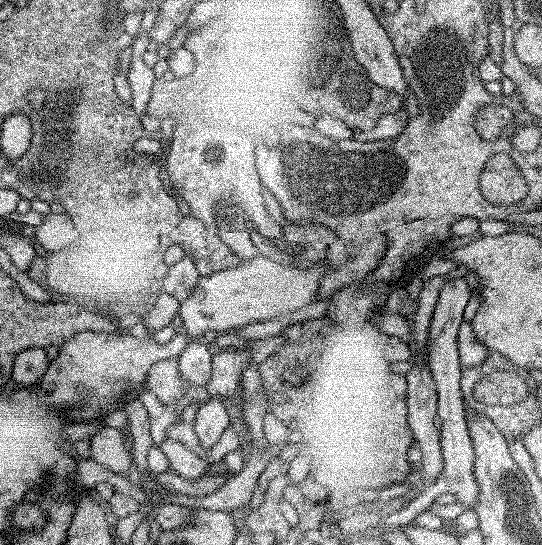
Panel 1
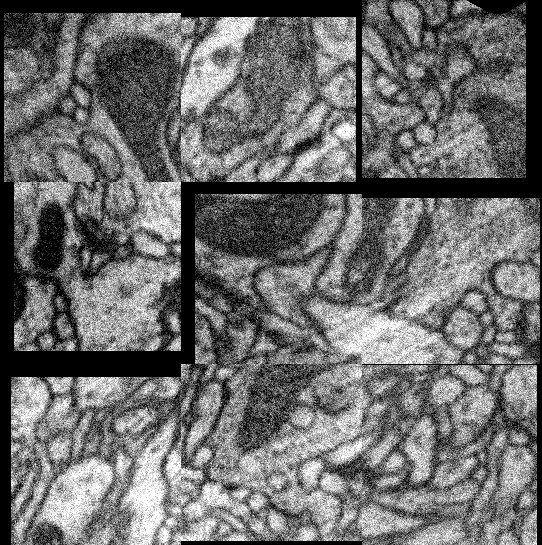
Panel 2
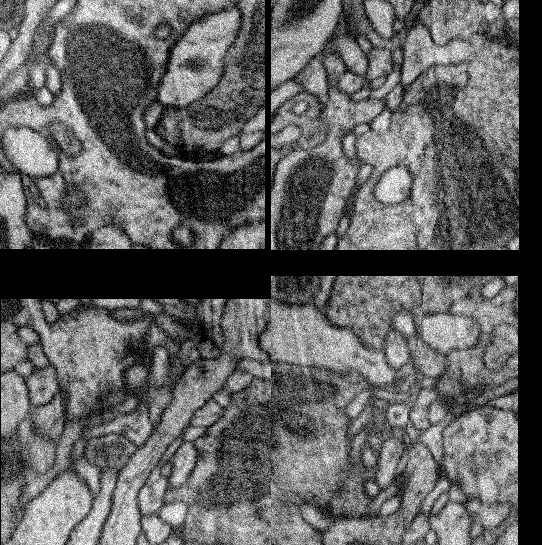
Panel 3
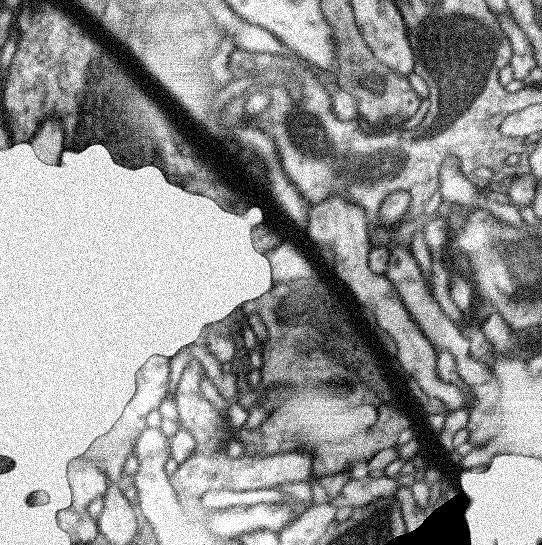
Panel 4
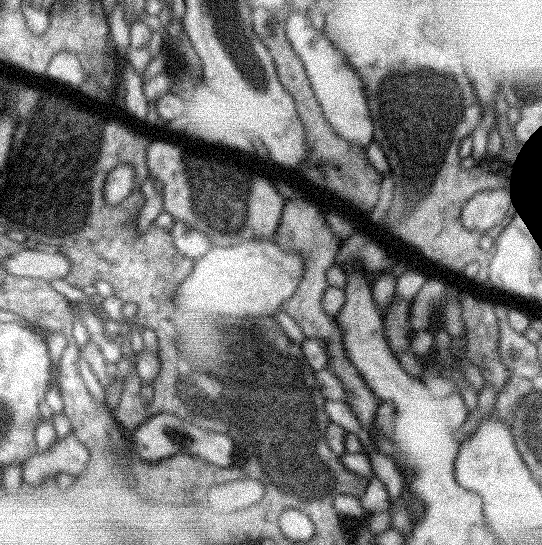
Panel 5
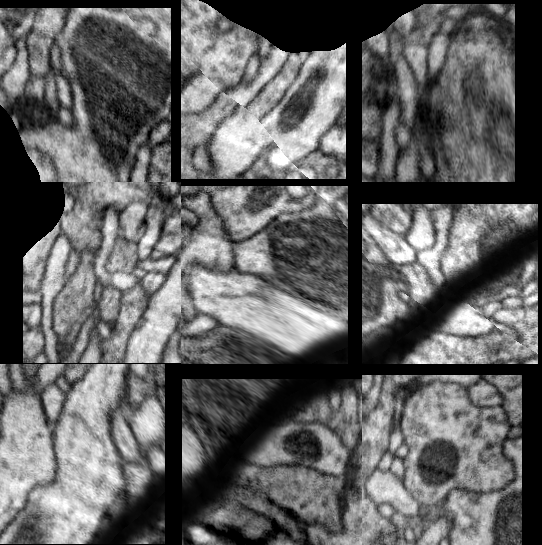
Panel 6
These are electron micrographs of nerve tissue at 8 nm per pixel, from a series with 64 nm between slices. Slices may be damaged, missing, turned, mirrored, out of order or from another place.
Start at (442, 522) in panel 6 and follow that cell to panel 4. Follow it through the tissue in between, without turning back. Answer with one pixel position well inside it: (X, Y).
(118, 523)

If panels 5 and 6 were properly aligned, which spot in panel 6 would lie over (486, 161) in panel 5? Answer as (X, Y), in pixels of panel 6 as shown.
(39, 101)

